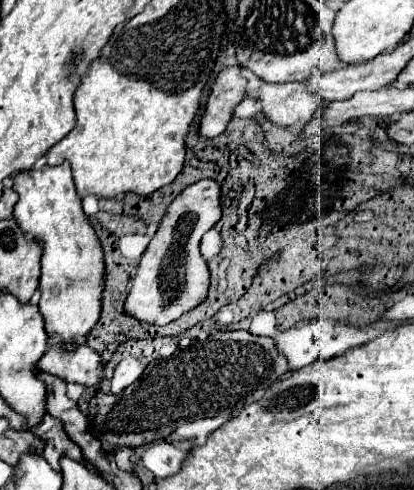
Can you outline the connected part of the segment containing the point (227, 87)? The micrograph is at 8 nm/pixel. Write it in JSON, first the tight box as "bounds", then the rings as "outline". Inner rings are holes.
{"bounds":[199,65,245,139],"outline":[[[235,65],[231,69],[223,69],[215,83],[211,85],[209,99],[205,103],[205,111],[199,123],[199,135],[213,139],[221,135],[231,119],[233,109],[245,97],[245,79],[241,75],[241,67]]]}

